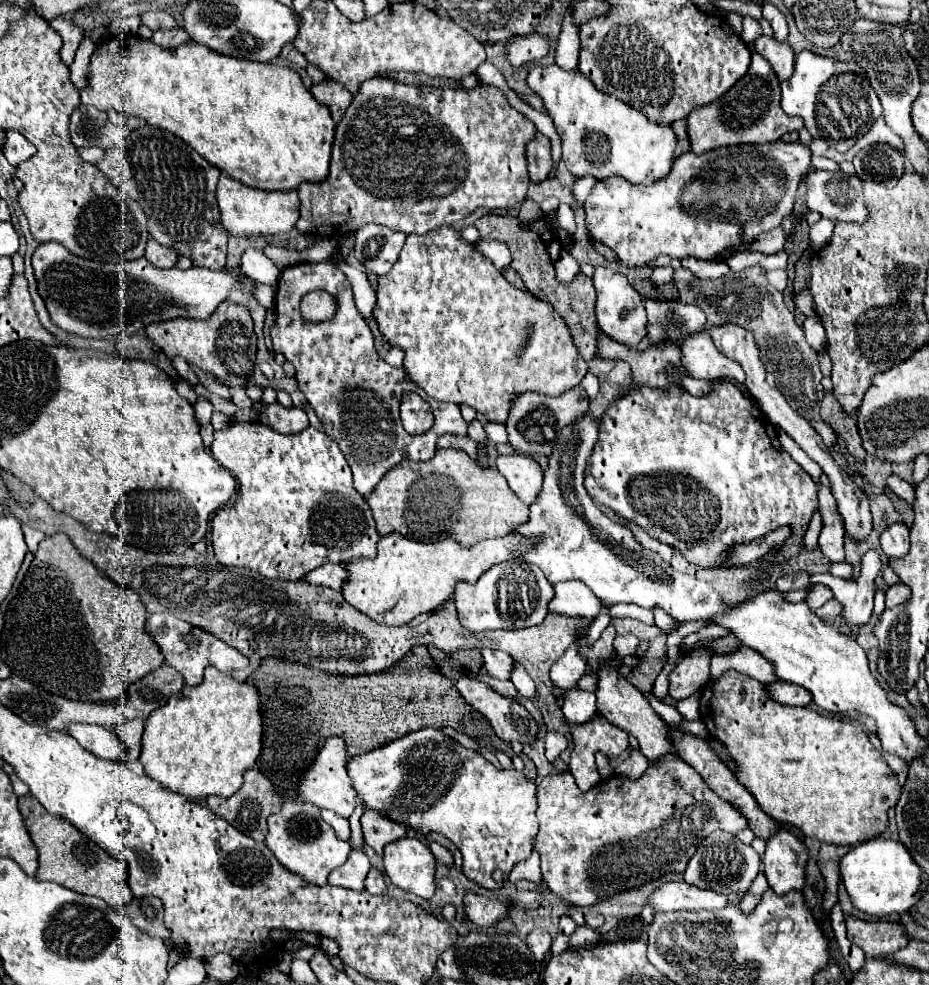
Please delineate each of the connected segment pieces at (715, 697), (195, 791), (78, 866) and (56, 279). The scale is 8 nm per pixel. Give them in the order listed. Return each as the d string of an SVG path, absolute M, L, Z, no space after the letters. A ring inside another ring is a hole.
M728 670L716 682L708 682L702 690L700 714L708 730L714 736L718 734L716 738L738 762L736 780L748 788L768 816L778 822L788 822L820 842L850 848L874 836L882 836L888 830L888 810L898 802L902 786L860 726L810 708L780 706L768 698L764 684L736 670Z
M214 668L204 672L200 686L184 686L180 698L170 698L162 708L158 708L144 724L140 762L150 778L158 780L164 788L184 794L192 800L204 800L210 794L230 798L244 784L244 772L250 770L262 750L262 714L260 714L260 694L254 684L238 682L230 676L220 674Z
M26 796L18 800L18 808L24 816L26 828L30 832L32 842L38 848L38 874L36 880L52 880L68 890L74 890L78 894L88 894L102 898L112 908L116 906L128 906L132 902L132 890L128 886L128 870L122 860L116 860L102 848L98 848L94 842L90 842L84 834L80 834L72 824L66 820L52 816L44 812L42 806L34 806L36 798ZM40 812L40 814L32 814Z
M60 242L40 244L32 256L38 294L42 296L50 318L66 332L84 338L132 336L152 322L170 318L208 318L224 302L234 286L250 294L254 280L248 276L224 274L192 266L188 270L156 270L146 258L132 262L102 264L96 260L76 258Z

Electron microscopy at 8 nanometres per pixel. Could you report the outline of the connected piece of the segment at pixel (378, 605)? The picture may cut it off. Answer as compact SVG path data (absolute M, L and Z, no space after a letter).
M392 532L392 534L382 536L378 540L378 556L376 558L372 558L372 560L358 558L356 562L346 564L348 566L348 582L344 582L344 586L342 586L342 596L348 604L358 608L362 614L370 616L374 622L386 624L386 626L402 626L402 624L408 624L414 616L418 616L422 612L432 612L438 606L442 606L452 596L456 582L464 580L464 582L472 584L472 582L476 582L476 578L480 578L494 564L520 558L522 552L528 552L534 548L536 548L536 538L528 540L518 534L508 534L504 538L494 538L494 540L482 540L482 542L476 542L474 546L466 548L466 546L456 544L452 538L426 544L426 542L416 542L416 540L410 540L402 534Z

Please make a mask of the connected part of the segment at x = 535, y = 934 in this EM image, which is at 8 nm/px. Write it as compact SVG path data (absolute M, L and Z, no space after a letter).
M536 928L536 930L532 930L532 932L528 934L526 944L528 944L528 946L530 946L530 950L534 952L536 960L538 960L538 962L542 962L542 960L544 960L544 956L546 956L546 952L550 950L552 938L550 938L548 930L544 930L544 928Z

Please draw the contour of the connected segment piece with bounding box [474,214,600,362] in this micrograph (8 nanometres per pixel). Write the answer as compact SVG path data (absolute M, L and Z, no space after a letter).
M484 214L482 218L476 220L474 224L480 232L480 236L486 238L496 238L502 240L512 254L512 268L518 272L518 276L522 278L524 286L538 298L552 302L552 306L556 308L556 312L564 318L564 322L568 324L570 332L574 334L574 342L580 350L580 356L586 362L592 362L592 358L596 358L596 338L600 338L600 328L596 326L596 314L594 314L594 306L596 306L596 292L592 286L592 280L584 274L578 274L572 282L562 284L556 278L556 270L554 264L560 258L560 240L556 236L556 230L552 226L552 222L542 216L540 220L534 222L522 222L516 216L508 216L508 214Z

